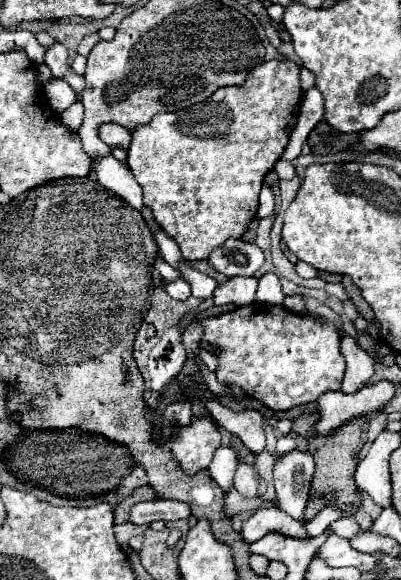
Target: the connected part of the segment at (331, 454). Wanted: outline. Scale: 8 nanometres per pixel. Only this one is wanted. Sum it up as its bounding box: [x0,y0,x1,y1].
[304,417,368,519]

